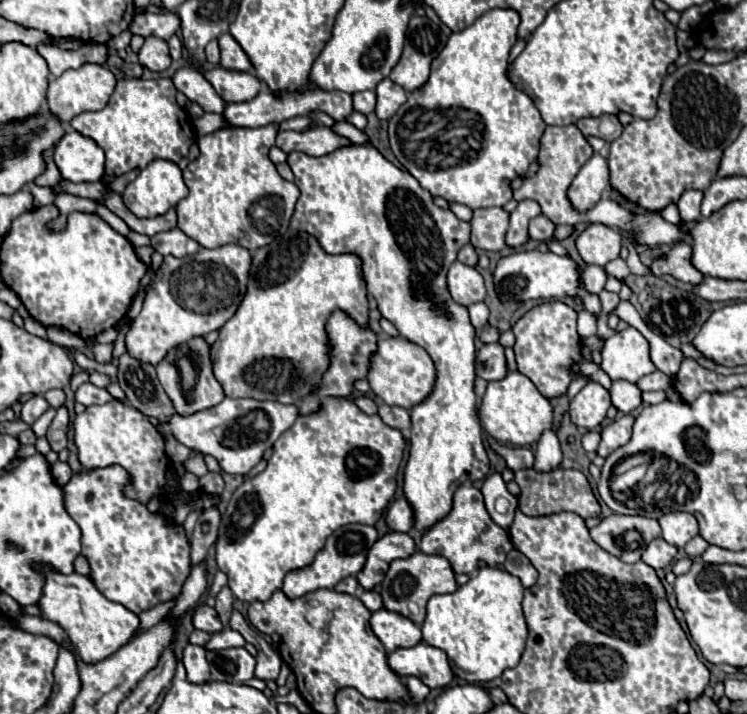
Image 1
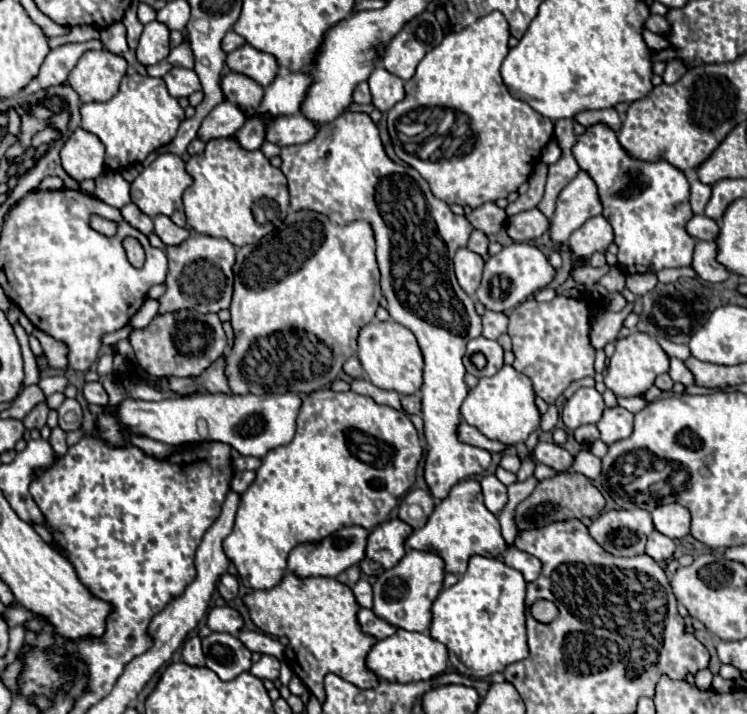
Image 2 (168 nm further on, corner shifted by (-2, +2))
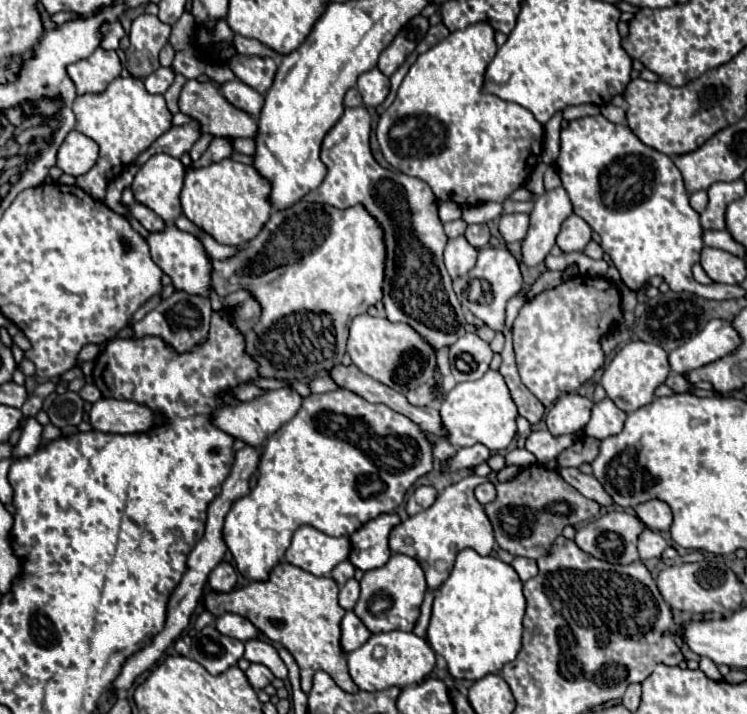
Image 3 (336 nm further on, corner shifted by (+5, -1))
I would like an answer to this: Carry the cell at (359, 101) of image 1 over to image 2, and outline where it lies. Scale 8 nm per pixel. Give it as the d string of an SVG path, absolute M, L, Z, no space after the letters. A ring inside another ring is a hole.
M360 82L360 86L356 86L354 102L356 104L372 104L372 94L370 94L370 88L368 88L368 82Z

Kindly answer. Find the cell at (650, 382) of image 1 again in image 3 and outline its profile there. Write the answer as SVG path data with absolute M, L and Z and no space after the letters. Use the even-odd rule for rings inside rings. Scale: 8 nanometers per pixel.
M671 373L665 383L667 383L675 393L683 393L683 391L689 391L689 389L693 387L691 381L689 381L685 375L679 375L679 373Z

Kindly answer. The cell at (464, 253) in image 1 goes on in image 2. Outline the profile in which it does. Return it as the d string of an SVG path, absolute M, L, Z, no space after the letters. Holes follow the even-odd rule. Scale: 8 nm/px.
M474 230L470 234L470 240L468 240L468 250L480 254L480 256L486 256L486 250L488 250L488 238L480 232L480 230Z

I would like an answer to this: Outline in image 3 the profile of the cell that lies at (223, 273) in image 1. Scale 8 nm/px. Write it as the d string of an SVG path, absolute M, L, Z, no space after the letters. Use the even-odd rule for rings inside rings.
M165 225L163 231L157 233L149 233L147 243L151 247L151 257L153 261L173 279L175 289L183 289L187 293L193 295L209 295L209 287L211 287L211 261L205 255L205 249L201 245L201 241L185 231L179 231L175 225Z

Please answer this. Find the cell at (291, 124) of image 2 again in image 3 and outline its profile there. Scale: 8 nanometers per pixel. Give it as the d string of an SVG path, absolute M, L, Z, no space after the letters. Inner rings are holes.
M187 81L179 95L179 109L181 113L189 115L201 125L203 133L211 133L213 137L255 137L257 121L247 115L245 111L233 107L215 87L213 83L199 83L199 81Z

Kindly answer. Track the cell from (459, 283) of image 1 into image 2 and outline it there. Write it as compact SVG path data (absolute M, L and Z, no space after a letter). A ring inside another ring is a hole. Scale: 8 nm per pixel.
M460 248L454 256L454 272L458 278L458 284L468 296L476 294L476 286L480 286L480 274L484 270L484 260L470 252L468 248Z

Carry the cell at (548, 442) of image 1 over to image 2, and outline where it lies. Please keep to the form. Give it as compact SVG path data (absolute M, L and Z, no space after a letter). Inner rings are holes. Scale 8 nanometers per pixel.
M556 296L550 302L538 302L528 298L512 314L508 334L512 338L512 350L516 354L514 368L532 380L534 392L548 402L548 412L542 416L540 430L550 432L558 422L558 410L554 400L578 378L594 376L594 348L588 340L588 302Z

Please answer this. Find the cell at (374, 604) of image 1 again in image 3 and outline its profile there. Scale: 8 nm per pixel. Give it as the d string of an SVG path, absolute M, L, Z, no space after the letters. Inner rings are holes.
M349 579L341 589L339 589L339 605L345 611L351 611L353 605L359 599L359 581L357 579Z

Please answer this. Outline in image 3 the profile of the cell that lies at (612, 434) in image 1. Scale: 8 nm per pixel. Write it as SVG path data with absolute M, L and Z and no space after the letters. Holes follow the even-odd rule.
M605 397L603 401L593 405L591 419L585 425L585 433L595 439L605 439L605 437L617 435L623 429L625 417L627 415L609 397Z

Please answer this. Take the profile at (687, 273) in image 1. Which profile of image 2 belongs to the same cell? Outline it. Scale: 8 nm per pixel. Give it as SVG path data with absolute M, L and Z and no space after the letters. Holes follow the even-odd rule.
M696 242L696 250L692 256L694 272L706 282L724 282L730 272L716 262L716 244L714 242Z

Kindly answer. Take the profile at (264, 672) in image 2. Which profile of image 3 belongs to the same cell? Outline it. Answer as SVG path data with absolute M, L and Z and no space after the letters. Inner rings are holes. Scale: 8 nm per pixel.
M251 663L249 669L245 671L245 675L247 675L247 681L251 683L251 687L257 691L265 689L275 679L273 673L265 665L259 665L259 663Z

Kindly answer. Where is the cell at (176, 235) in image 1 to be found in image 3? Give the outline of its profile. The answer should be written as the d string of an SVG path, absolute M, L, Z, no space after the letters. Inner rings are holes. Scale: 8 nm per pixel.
M137 201L133 205L127 205L127 211L129 211L131 217L135 217L151 233L161 231L165 227L165 221L157 213L153 213L149 207L145 207L145 205L137 203Z

